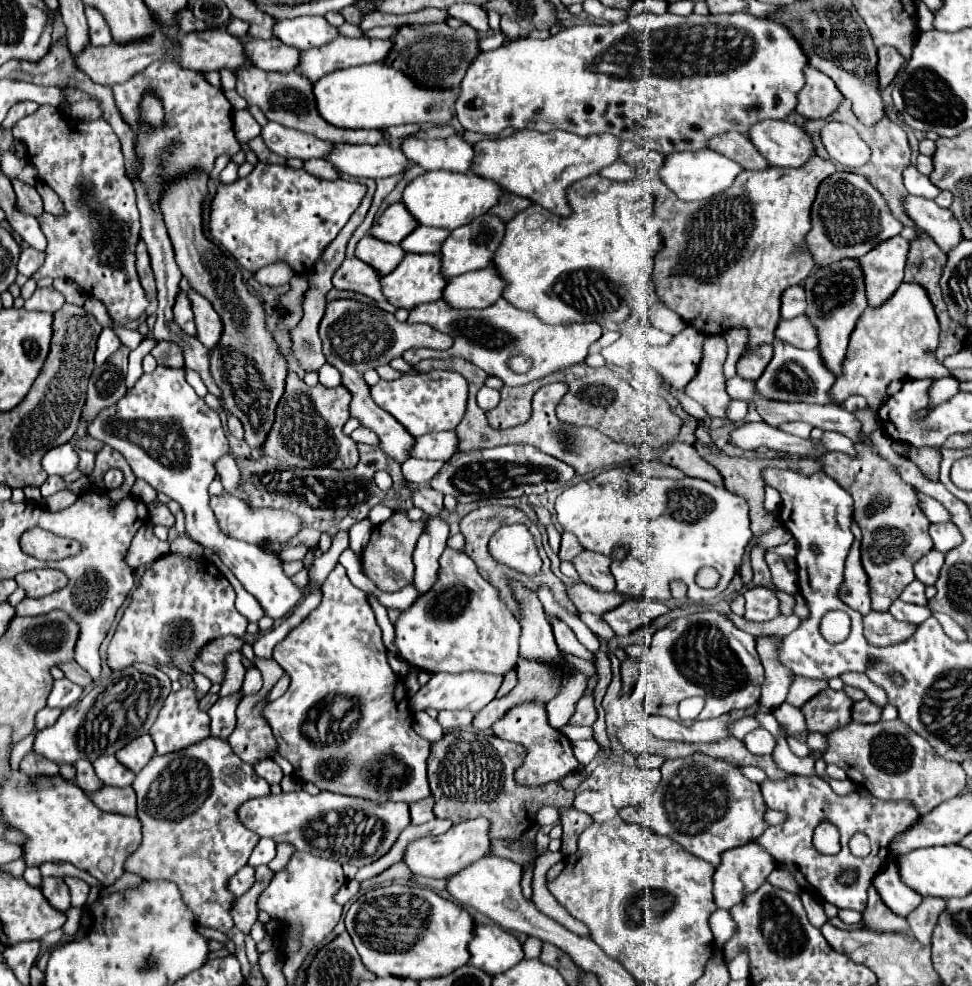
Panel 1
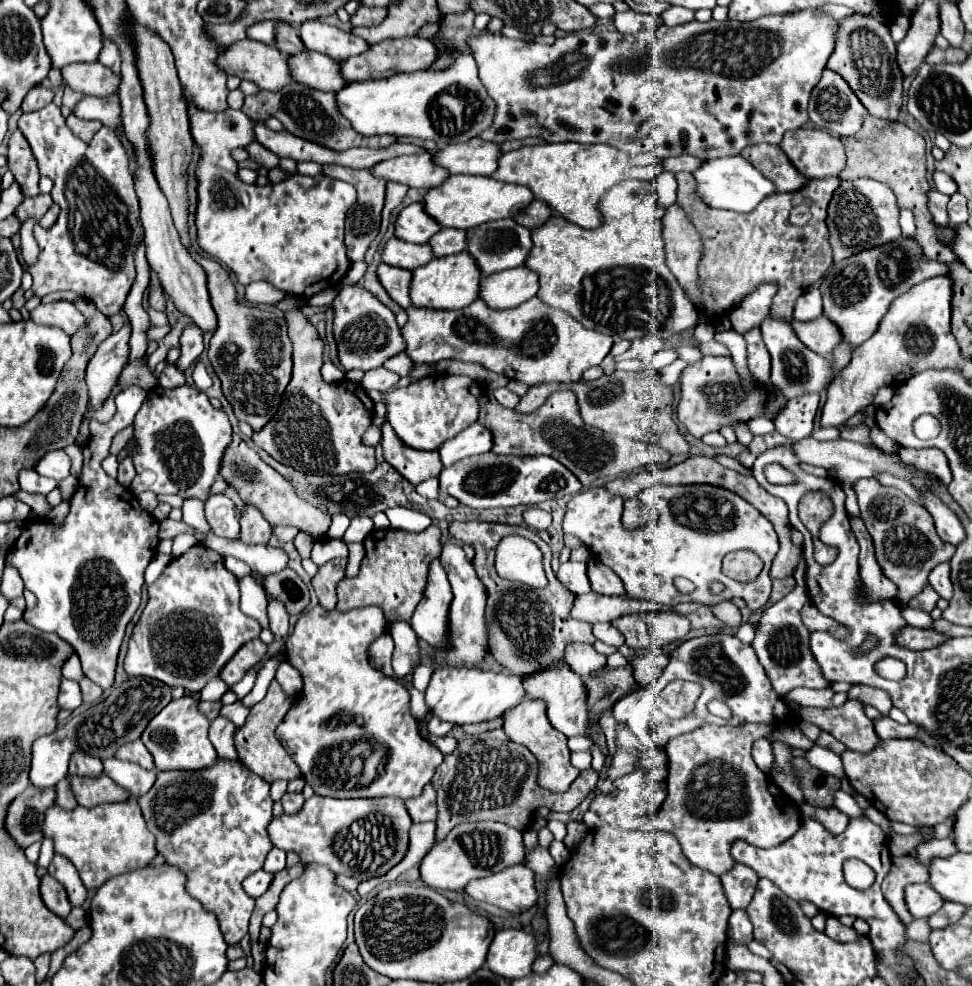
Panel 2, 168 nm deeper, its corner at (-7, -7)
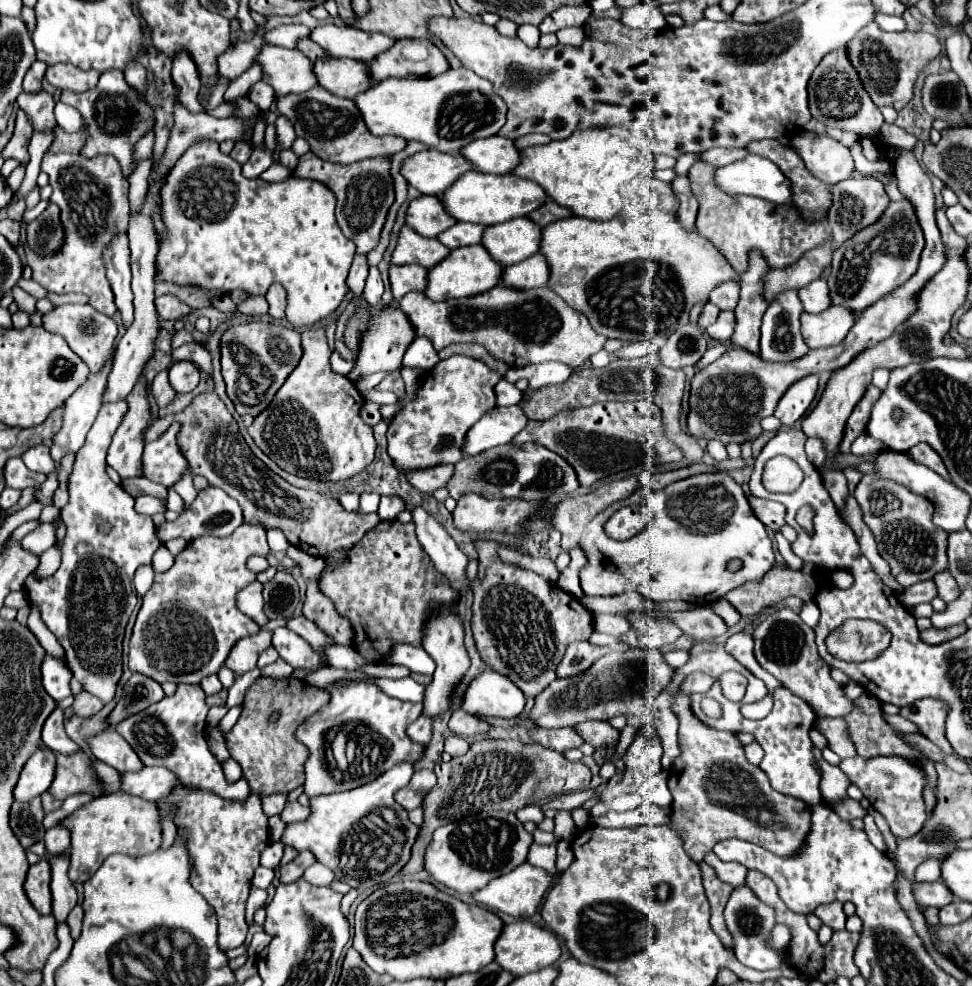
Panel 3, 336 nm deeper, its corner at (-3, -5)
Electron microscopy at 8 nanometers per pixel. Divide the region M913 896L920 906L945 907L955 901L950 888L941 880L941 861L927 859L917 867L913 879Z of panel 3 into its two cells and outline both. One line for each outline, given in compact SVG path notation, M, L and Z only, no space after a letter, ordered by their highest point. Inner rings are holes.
M927 859L917 867L914 873L913 884L934 882L941 880L941 861Z
M943 880L913 884L913 896L920 906L938 908L945 907L956 899Z

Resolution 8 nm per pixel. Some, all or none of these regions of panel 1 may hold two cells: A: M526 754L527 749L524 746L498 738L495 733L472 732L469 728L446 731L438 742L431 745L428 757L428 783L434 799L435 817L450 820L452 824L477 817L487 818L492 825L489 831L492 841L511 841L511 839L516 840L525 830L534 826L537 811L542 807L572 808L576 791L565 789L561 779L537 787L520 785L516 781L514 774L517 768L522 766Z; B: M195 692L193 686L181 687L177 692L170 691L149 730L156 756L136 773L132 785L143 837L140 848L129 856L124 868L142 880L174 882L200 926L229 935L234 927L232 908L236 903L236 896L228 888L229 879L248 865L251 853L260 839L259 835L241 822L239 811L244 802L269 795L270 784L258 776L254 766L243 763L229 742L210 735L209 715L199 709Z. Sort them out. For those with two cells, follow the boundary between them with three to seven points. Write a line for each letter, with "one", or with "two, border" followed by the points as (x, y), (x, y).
A: one
B: two, border (210, 735), (187, 748), (156, 755)

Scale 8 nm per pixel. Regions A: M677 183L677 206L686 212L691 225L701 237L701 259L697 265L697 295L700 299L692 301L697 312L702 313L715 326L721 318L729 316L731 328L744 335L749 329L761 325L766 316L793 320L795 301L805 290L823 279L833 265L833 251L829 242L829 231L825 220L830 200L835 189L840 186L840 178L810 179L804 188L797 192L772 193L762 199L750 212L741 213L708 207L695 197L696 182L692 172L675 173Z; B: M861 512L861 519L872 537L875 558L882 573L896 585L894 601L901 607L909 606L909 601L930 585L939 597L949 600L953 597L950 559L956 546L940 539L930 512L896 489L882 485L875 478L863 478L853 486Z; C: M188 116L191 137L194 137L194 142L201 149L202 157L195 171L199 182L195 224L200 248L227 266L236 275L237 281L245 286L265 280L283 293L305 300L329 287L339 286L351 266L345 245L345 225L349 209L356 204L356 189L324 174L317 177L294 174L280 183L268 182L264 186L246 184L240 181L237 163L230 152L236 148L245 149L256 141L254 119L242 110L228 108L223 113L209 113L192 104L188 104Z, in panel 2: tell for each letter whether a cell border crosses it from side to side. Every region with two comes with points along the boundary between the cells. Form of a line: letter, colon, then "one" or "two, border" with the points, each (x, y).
A: two, border (729, 315), (765, 281), (770, 281), (776, 285), (768, 311), (769, 315)
B: two, border (948, 562), (940, 562), (928, 574), (928, 583)
C: one

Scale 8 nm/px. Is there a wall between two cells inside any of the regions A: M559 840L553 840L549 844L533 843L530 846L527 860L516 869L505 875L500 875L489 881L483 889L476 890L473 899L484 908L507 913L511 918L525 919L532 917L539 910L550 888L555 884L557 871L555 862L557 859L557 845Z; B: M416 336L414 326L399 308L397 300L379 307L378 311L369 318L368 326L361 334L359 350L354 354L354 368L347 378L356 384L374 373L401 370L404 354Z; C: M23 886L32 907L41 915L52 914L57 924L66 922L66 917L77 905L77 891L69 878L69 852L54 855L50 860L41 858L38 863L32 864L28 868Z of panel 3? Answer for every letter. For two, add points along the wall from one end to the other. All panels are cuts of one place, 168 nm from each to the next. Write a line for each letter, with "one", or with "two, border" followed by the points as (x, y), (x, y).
A: two, border (527, 859), (531, 864), (548, 870), (555, 877)
B: one
C: two, border (48, 860), (49, 887), (51, 913)

